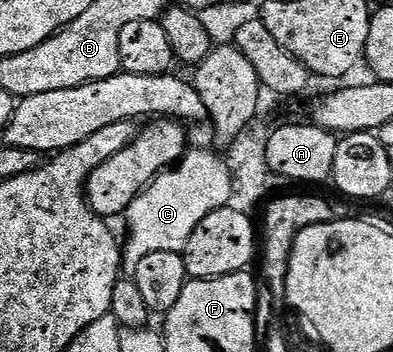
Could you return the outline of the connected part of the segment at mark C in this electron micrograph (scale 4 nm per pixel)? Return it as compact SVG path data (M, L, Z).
M187 150L177 164L154 178L154 182L139 193L124 216L130 222L130 240L124 243L124 263L133 269L148 253L182 252L188 237L216 209L227 206L234 193L232 167L210 151Z

